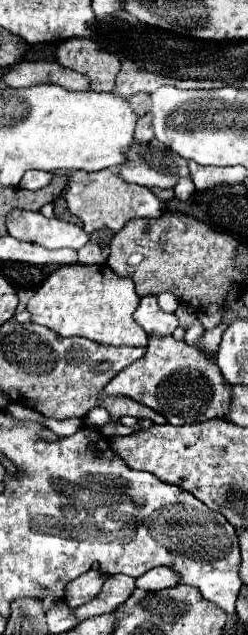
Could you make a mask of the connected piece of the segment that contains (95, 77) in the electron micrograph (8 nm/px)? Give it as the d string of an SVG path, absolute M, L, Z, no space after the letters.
M68 39L60 43L56 61L72 71L86 75L92 91L114 91L114 77L120 71L120 61L114 53L102 51L92 39Z

